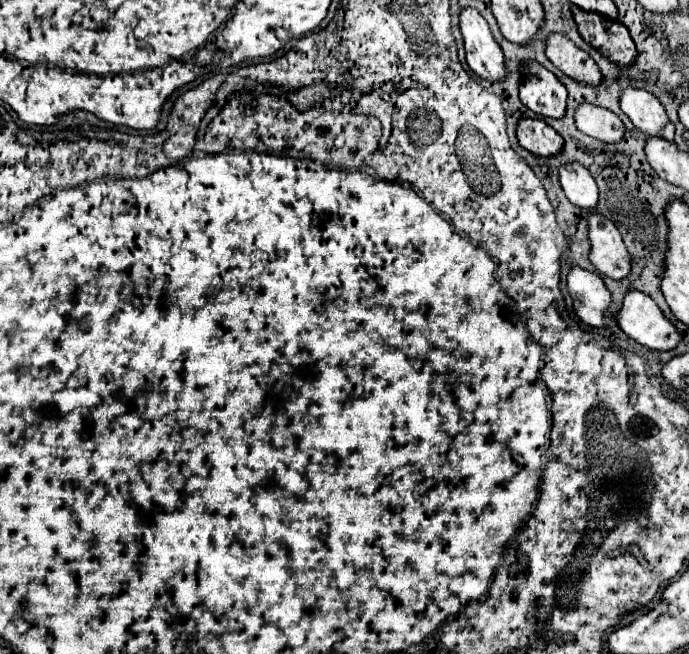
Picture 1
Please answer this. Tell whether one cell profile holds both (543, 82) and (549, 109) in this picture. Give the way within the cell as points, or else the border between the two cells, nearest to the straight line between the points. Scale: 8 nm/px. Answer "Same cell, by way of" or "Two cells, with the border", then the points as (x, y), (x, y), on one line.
Same cell, by way of (547, 95)

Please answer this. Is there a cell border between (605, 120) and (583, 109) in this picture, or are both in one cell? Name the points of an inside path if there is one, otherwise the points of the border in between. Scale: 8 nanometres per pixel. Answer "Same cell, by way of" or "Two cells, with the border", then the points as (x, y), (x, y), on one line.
Same cell, by way of (594, 118)

